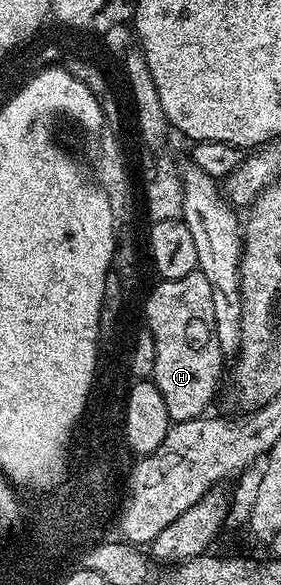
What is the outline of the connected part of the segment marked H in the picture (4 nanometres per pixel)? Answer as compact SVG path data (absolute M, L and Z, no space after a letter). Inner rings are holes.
M199 271L187 274L183 278L161 280L153 288L149 301L145 304L147 330L155 338L155 370L151 377L157 385L163 402L167 402L167 414L170 421L196 420L206 415L205 407L213 400L217 392L217 379L221 376L223 353L217 341L215 330L215 302L211 302L211 285Z

